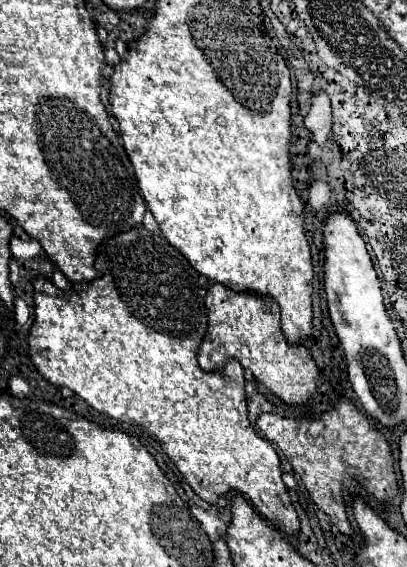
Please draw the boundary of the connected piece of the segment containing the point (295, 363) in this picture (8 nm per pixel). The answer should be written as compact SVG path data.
M212 283L206 295L206 313L208 313L208 329L204 341L198 347L198 363L204 371L216 371L228 363L228 359L238 359L242 367L250 369L254 377L266 385L274 395L278 395L284 403L304 403L316 391L318 367L312 361L308 349L304 345L288 345L282 329L280 329L280 309L278 303L270 295L260 295L254 291L232 291L220 283Z

